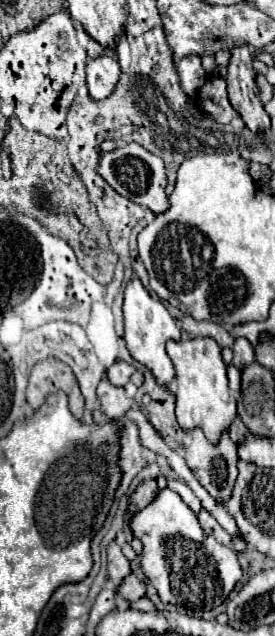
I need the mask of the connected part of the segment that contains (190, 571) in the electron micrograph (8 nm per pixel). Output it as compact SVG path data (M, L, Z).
M170 488L160 490L158 498L140 510L130 526L134 536L144 544L142 570L156 586L162 602L178 604L194 612L212 610L228 598L242 578L236 552L216 542L214 536L208 536L200 528L196 514Z

